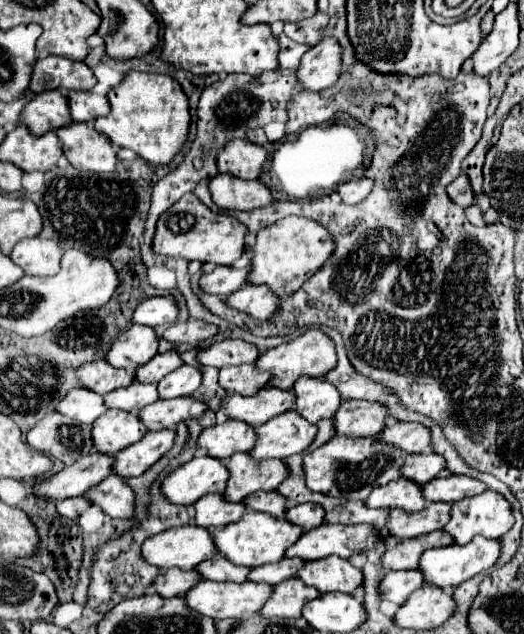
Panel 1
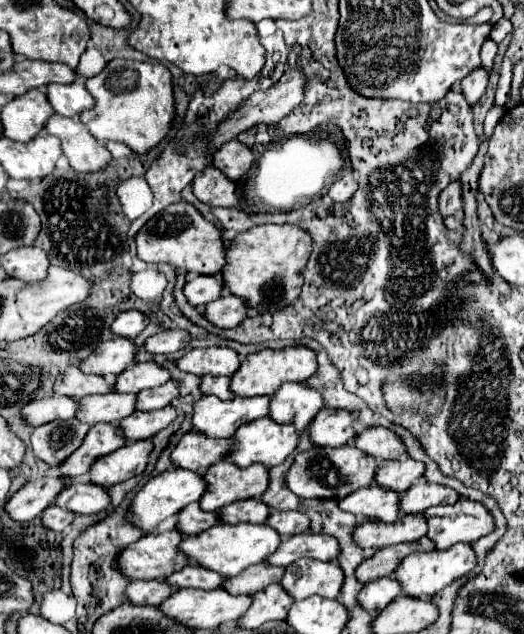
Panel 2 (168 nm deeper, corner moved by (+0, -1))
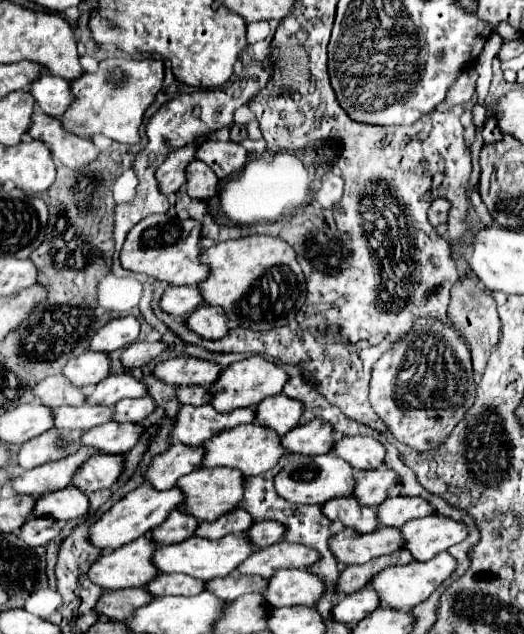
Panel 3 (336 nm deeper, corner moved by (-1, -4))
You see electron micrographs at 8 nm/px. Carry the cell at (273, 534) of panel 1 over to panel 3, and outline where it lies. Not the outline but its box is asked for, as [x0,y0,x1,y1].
[154,535,254,581]

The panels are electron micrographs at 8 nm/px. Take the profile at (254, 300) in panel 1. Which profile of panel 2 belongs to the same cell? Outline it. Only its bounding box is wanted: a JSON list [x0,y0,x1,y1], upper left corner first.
[205,294,245,328]

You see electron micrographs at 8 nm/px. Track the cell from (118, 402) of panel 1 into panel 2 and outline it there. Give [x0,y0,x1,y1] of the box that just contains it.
[77,392,135,426]

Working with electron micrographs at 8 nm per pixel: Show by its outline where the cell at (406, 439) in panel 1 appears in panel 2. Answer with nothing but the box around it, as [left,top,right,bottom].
[353,426,407,460]

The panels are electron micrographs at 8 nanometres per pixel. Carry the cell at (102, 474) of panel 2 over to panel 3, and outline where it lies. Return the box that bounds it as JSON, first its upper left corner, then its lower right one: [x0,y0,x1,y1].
[72,455,124,493]

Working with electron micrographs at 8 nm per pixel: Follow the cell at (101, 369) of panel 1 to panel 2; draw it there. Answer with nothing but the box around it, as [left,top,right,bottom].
[53,366,113,398]

